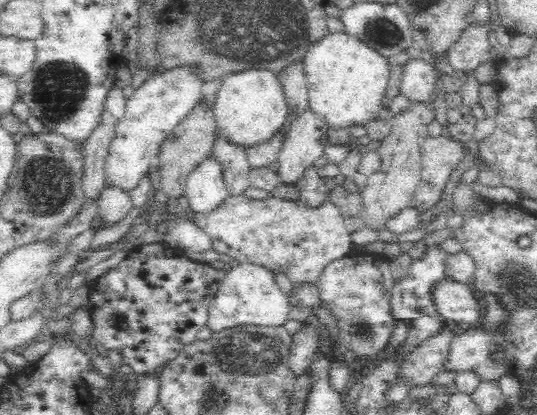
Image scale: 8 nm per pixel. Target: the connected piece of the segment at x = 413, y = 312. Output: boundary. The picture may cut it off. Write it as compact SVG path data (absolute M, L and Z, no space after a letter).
M436 246L428 247L419 261L413 261L408 276L392 287L392 314L397 320L411 322L424 315L431 318L439 316L428 297L428 288L445 277L442 262L446 254L446 251L437 250Z

